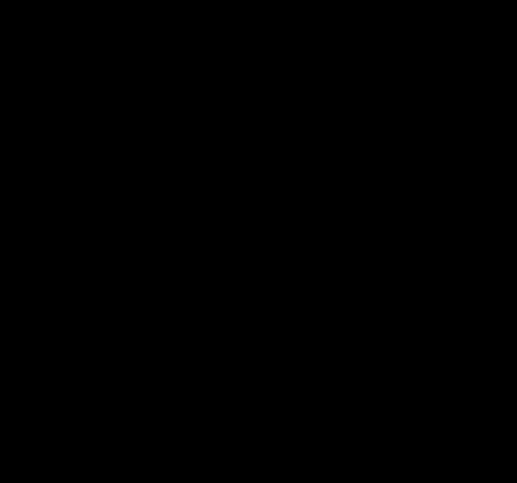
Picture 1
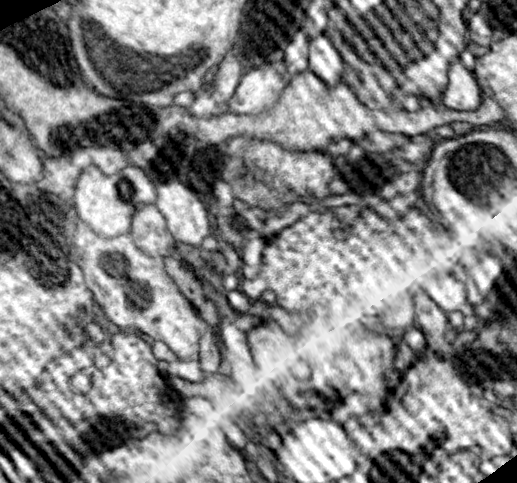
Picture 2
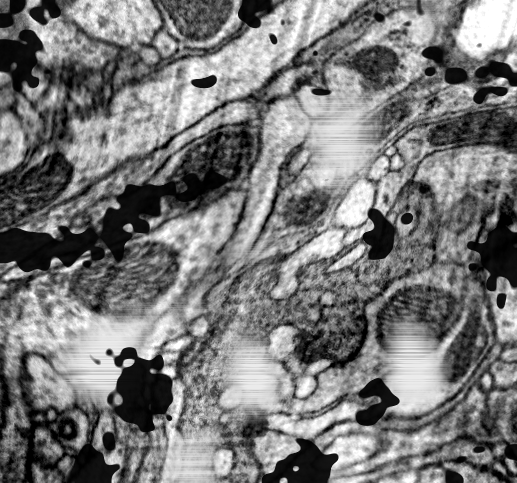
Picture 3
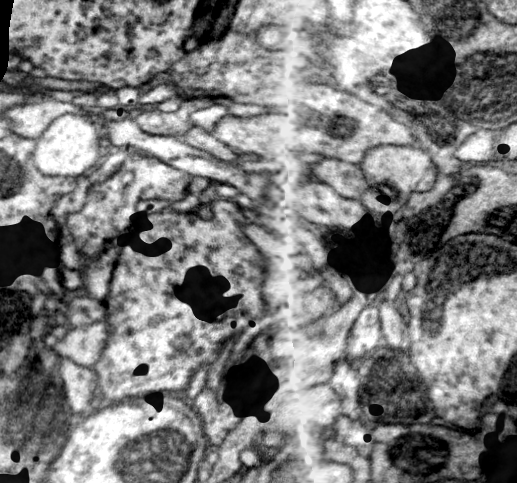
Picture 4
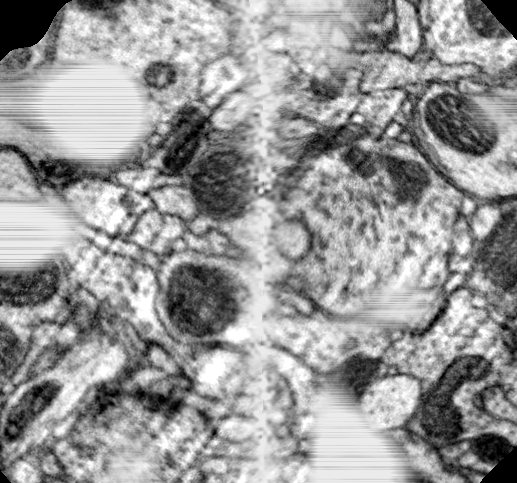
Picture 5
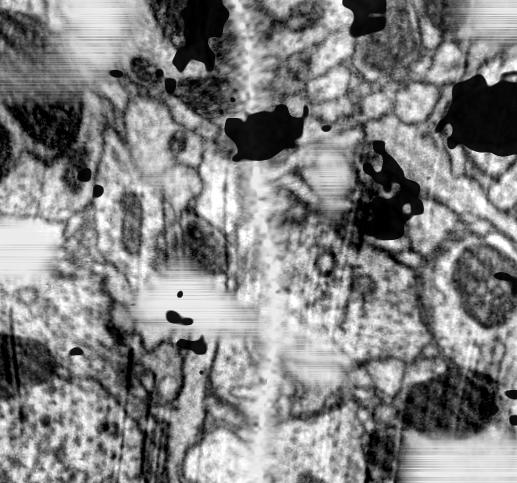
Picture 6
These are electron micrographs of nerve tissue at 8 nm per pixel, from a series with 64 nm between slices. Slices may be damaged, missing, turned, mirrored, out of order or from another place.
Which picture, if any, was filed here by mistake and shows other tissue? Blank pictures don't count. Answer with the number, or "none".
3

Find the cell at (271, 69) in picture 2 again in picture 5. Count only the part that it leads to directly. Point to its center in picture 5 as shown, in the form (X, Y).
(228, 113)

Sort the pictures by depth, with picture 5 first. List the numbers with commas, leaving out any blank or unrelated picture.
5, 6, 4, 2

